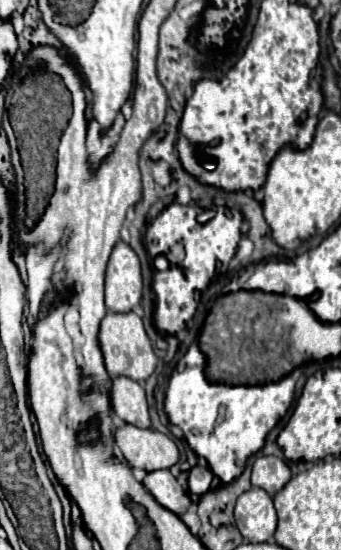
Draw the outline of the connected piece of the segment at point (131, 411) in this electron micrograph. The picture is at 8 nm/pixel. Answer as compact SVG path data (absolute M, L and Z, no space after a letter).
M112 377L112 387L110 387L110 405L114 413L136 427L150 427L150 417L148 417L148 403L144 395L144 387L126 377Z

